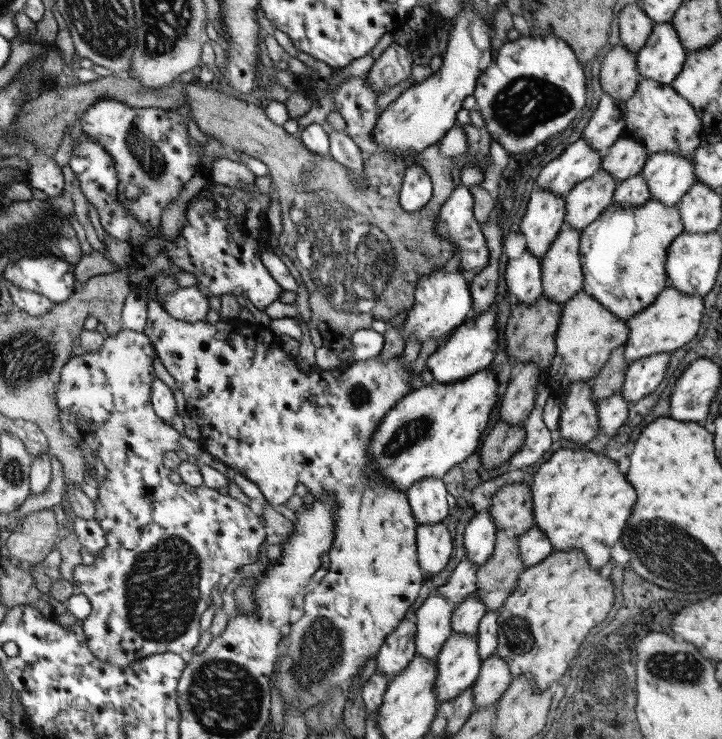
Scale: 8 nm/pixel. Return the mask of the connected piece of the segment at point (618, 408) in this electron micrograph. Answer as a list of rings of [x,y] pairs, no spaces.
[[[619,392],[599,400],[596,404],[598,430],[608,436],[615,434],[615,431],[626,422],[628,406],[629,402],[626,402]]]

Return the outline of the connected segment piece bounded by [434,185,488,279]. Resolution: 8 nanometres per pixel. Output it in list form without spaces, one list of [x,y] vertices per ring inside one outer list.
[[[462,185],[455,187],[437,213],[434,220],[434,234],[446,238],[452,244],[454,248],[452,259],[456,259],[456,264],[462,272],[478,279],[480,270],[485,270],[488,265],[488,250],[486,240],[482,236],[481,225],[475,220],[471,210],[472,196],[469,189]]]

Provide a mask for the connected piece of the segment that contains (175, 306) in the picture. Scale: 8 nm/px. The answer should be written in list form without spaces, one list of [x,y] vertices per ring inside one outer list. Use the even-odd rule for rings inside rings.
[[[193,285],[187,288],[179,287],[162,298],[159,304],[169,317],[188,322],[204,321],[209,311],[208,297],[203,296]]]

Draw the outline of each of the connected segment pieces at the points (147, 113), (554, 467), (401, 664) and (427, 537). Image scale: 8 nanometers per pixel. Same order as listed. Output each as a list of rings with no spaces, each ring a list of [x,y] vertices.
[[[101,98],[85,110],[80,121],[83,133],[97,141],[114,162],[113,170],[119,183],[118,201],[155,234],[160,230],[161,210],[195,173],[204,169],[190,146],[187,120],[177,112],[156,107],[129,108],[117,100]]]
[[[554,446],[550,453],[537,465],[536,471],[529,480],[529,492],[532,498],[534,525],[543,535],[547,536],[553,551],[567,552],[577,549],[585,555],[591,568],[601,568],[610,558],[611,548],[621,536],[621,528],[629,518],[633,508],[635,492],[626,482],[625,472],[619,472],[617,465],[602,452],[585,450],[581,446],[560,448]]]
[[[416,599],[414,604],[400,620],[398,627],[389,633],[384,640],[384,644],[379,646],[379,651],[375,656],[376,672],[384,674],[391,680],[402,668],[405,668],[415,654],[414,636],[416,631],[415,610],[419,608],[423,600]]]
[[[442,524],[416,528],[417,564],[425,579],[445,568],[453,552],[451,536]]]

